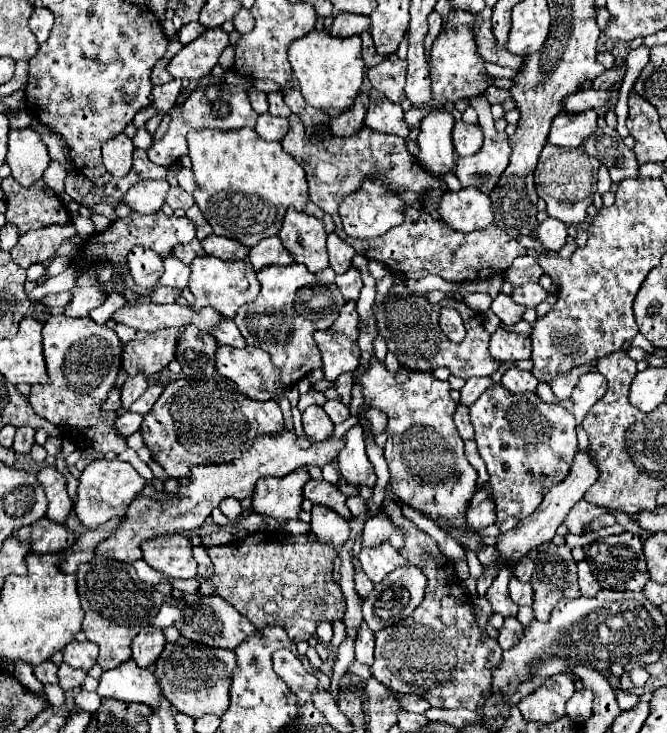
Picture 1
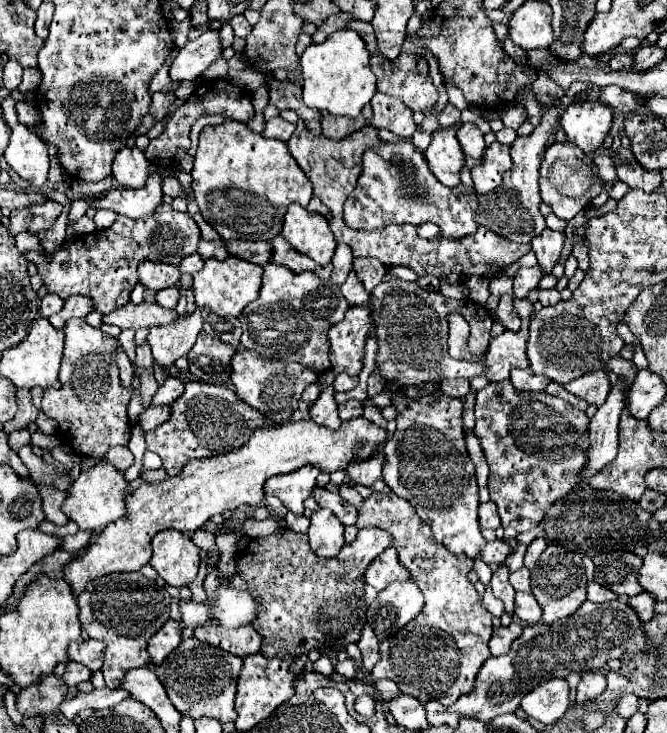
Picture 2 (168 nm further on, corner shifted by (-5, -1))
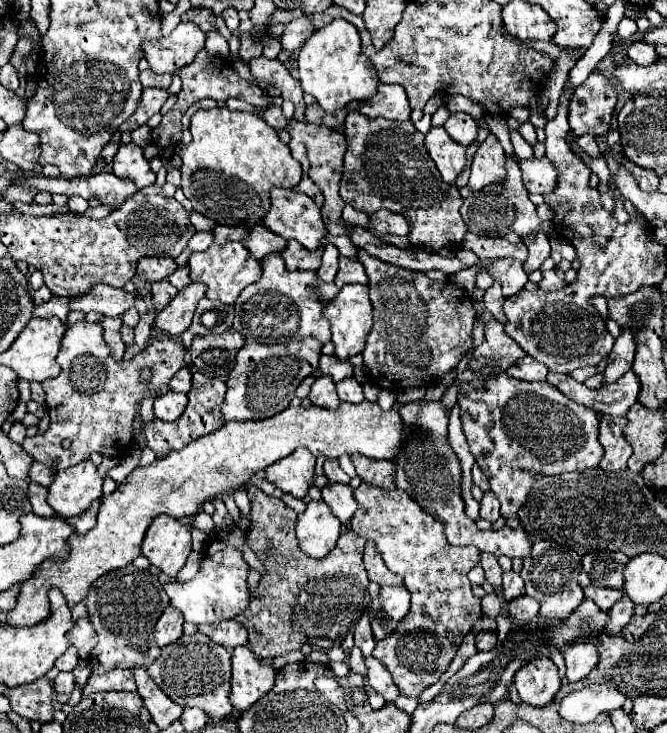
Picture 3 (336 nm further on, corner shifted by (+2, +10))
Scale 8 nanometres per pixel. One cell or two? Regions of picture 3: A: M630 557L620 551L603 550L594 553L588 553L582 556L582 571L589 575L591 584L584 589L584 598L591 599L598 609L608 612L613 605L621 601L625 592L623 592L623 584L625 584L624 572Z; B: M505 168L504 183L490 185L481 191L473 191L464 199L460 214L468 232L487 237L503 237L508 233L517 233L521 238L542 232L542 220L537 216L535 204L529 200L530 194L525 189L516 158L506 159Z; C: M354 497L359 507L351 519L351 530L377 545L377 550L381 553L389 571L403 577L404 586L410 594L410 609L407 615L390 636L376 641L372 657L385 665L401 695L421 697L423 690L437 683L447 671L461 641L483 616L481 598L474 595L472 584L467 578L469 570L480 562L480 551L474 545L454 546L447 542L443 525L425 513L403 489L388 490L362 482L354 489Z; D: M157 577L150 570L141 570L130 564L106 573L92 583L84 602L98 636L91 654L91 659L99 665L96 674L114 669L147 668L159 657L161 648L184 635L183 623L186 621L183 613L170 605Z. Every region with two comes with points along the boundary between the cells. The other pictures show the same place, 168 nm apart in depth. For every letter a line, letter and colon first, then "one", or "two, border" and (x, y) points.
A: two, border (591, 584), (606, 588), (619, 588), (621, 590)
B: one
C: one
D: two, border (169, 603), (153, 627), (154, 640), (161, 647)

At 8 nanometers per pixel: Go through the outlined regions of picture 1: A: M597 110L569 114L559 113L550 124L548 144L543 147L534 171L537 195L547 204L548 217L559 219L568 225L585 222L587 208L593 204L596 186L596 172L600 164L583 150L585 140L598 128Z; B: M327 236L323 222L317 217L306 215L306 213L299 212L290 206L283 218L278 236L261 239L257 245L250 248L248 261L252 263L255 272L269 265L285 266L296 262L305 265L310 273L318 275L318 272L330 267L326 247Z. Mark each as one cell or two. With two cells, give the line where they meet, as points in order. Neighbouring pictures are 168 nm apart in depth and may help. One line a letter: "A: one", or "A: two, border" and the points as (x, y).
A: two, border (548, 144), (565, 147), (581, 146)
B: two, border (278, 235), (284, 248), (293, 257), (294, 261)

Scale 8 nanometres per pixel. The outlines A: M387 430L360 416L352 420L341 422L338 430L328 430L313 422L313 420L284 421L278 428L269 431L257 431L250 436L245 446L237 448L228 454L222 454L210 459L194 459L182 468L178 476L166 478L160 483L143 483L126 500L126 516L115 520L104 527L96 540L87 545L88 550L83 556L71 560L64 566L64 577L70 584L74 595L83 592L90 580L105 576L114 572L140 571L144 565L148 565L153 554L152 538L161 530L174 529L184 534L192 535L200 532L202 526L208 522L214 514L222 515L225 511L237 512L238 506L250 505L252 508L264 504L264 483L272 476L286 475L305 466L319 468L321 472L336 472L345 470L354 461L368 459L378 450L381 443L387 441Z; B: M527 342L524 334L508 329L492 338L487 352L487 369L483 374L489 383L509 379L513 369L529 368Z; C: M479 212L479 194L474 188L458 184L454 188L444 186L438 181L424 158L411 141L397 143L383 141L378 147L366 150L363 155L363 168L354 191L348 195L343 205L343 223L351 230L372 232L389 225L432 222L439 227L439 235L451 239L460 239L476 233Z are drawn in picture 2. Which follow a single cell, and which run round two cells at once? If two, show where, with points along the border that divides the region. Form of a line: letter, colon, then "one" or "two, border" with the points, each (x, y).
A: one
B: one
C: one

